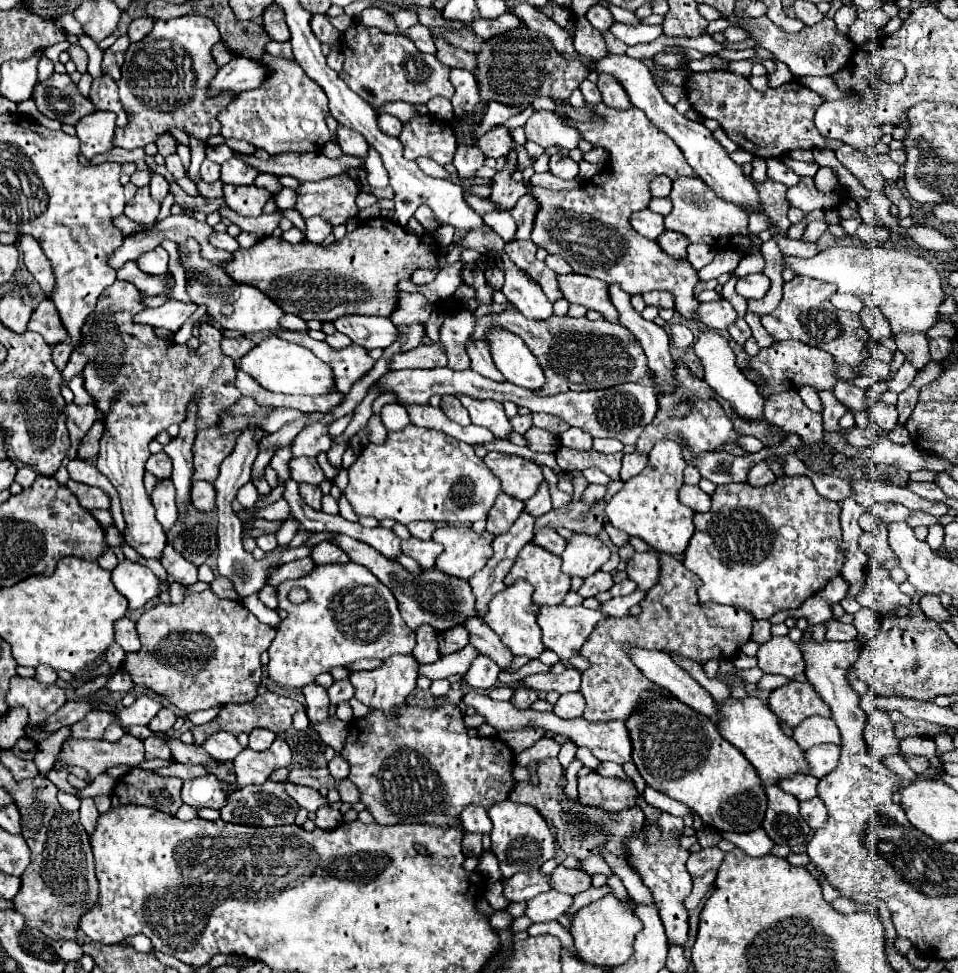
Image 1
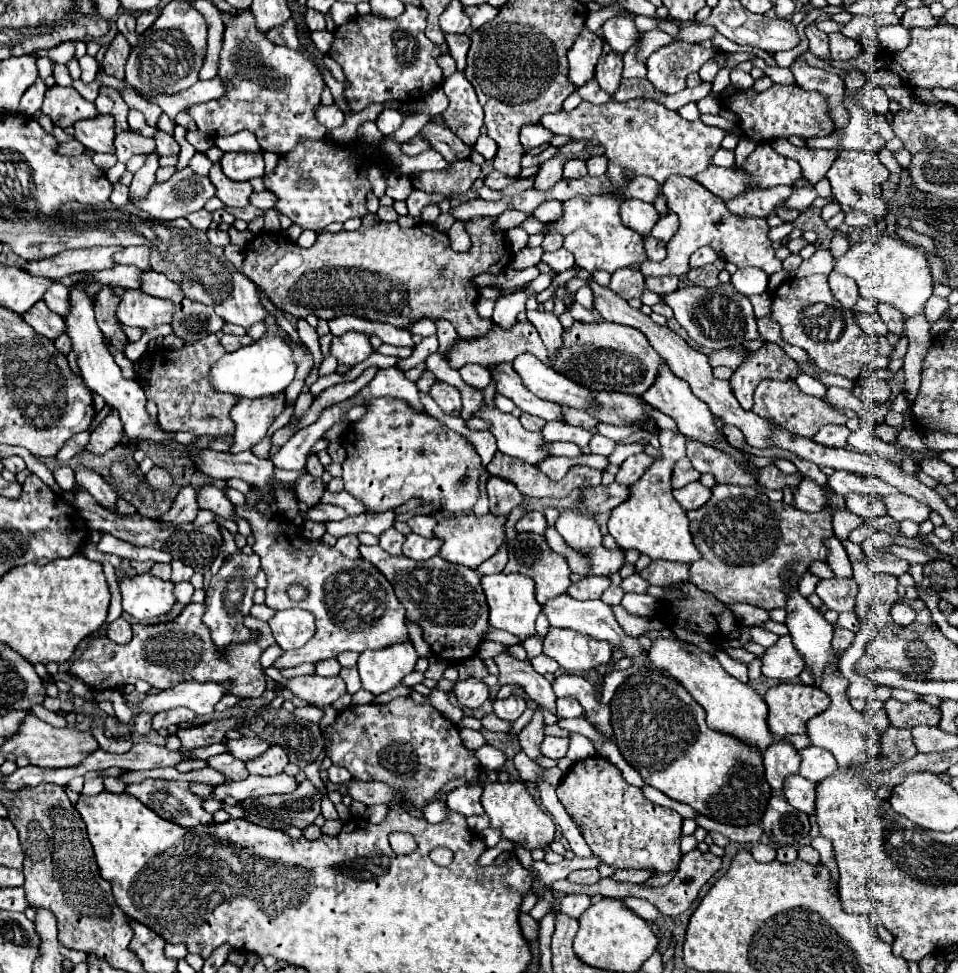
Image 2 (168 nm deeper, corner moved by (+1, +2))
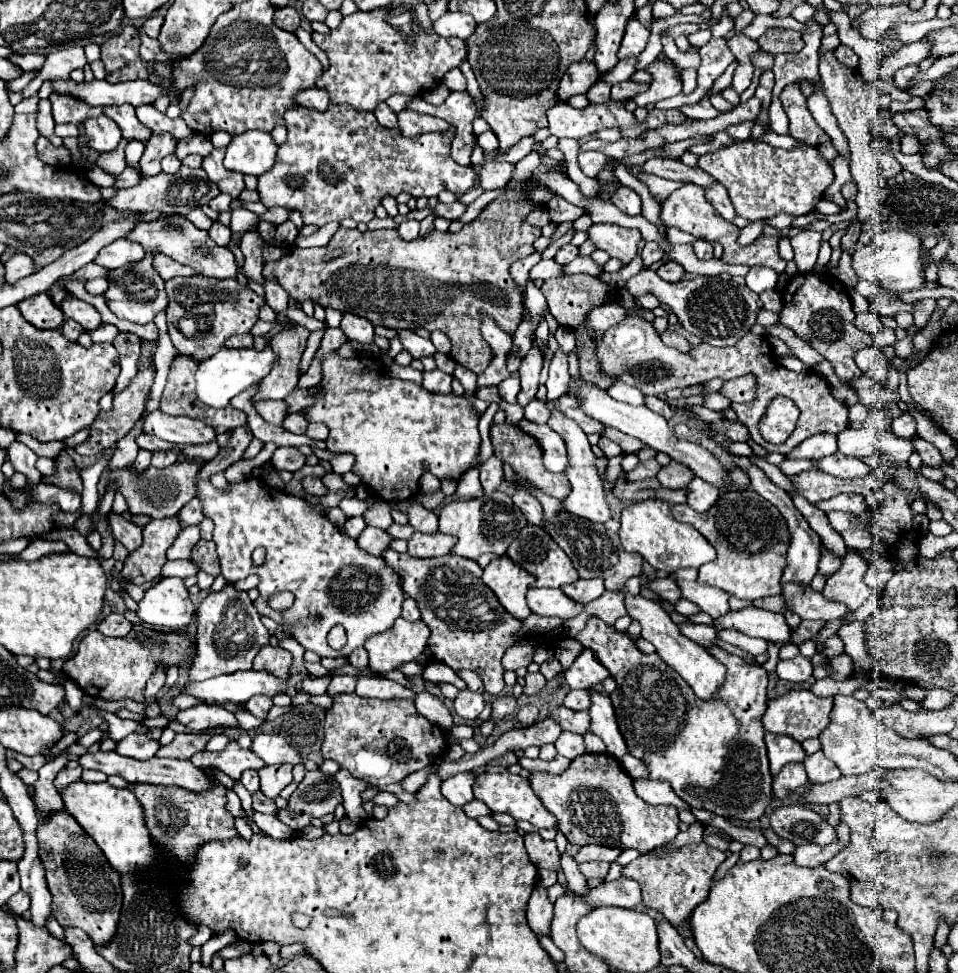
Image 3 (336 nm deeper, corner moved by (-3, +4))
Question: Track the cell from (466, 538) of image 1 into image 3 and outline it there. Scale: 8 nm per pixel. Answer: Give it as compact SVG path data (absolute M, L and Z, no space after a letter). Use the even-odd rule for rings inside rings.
M500 490L472 500L452 500L440 510L440 532L456 534L458 542L452 552L470 560L476 560L486 552L504 556L508 546L518 538L526 524L526 516L514 506L512 498Z

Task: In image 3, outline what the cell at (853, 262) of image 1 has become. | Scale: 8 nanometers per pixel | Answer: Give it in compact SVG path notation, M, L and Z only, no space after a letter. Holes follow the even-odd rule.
M888 230L888 234L878 234L874 240L862 248L856 248L854 254L854 270L858 278L870 280L876 286L882 286L884 290L892 294L918 290L922 288L924 272L922 272L922 244L920 238L906 232L906 230Z

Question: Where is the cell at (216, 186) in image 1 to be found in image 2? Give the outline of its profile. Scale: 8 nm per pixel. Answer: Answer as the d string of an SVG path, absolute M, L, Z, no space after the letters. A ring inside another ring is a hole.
M184 168L168 182L154 184L150 196L136 206L156 220L174 220L200 210L214 194L216 188L206 176L198 176L190 168Z

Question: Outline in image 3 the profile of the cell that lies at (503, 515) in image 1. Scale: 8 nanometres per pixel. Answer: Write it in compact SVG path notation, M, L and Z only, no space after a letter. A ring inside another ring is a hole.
M490 456L488 460L484 460L480 464L480 482L484 488L484 494L492 494L500 482L504 480L504 472L502 472L502 460L496 456Z

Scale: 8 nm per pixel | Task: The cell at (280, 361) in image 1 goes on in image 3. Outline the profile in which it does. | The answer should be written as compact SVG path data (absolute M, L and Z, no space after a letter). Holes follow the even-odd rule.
M222 348L218 354L210 356L208 360L198 364L196 370L196 396L200 402L204 402L206 406L212 408L226 408L230 404L230 400L244 392L248 386L252 386L254 382L262 380L274 366L274 352L272 348L266 350L230 350L230 348Z

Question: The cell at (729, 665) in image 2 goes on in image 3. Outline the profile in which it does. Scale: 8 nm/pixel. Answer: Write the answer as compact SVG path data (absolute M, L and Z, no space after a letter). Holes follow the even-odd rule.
M684 622L682 626L678 626L680 632L698 642L700 646L712 646L712 642L716 640L716 630L712 626L706 626L706 624L694 624L694 622Z

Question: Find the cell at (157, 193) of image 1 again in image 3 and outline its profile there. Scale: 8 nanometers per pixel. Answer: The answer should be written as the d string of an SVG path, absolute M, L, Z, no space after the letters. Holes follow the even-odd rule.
M168 154L166 158L162 158L162 170L166 174L176 174L180 170L180 166L182 166L182 162L176 158L176 154Z

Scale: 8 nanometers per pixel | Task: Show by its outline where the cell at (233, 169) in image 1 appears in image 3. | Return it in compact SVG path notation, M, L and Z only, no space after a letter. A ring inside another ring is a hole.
M248 130L244 134L232 136L232 142L226 148L224 166L242 174L260 176L272 168L276 150L278 146L268 132Z

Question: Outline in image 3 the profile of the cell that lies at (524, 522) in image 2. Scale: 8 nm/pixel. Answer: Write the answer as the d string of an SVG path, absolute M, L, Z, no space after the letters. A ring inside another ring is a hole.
M516 490L512 494L514 504L524 512L524 516L528 518L530 524L542 524L542 506L540 502L526 490Z

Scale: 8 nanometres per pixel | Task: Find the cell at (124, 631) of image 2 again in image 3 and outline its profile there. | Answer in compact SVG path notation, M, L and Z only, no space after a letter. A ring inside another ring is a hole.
M110 614L98 624L98 630L104 636L124 636L128 630L132 630L132 624L122 614Z

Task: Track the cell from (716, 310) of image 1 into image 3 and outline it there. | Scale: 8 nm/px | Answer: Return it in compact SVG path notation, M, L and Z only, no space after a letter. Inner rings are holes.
M642 268L636 276L632 276L624 286L634 298L640 298L644 294L654 294L660 304L668 306L680 320L680 324L700 340L712 344L712 346L734 346L756 322L756 316L762 308L762 300L758 294L754 294L748 286L738 286L736 282L726 282L718 276L698 276L692 280L680 280L680 282L666 282L662 280L654 270Z

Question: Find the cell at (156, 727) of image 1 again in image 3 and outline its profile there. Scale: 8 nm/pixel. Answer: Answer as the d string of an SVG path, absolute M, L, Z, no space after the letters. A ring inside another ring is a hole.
M200 704L188 710L180 710L176 722L188 726L194 732L206 732L210 728L238 728L238 720L232 712L210 704Z

